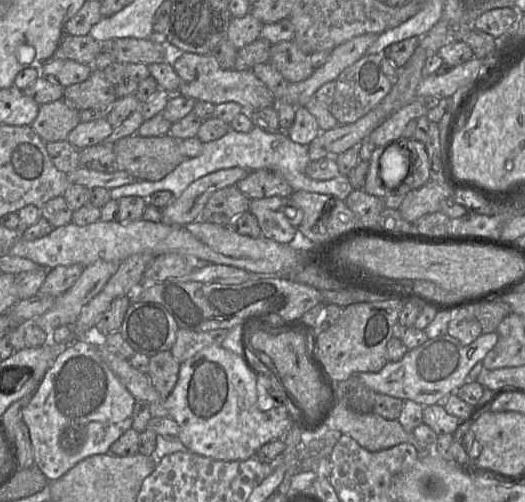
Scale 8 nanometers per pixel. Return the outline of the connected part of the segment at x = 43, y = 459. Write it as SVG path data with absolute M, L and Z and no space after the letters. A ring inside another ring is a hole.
M97 336L79 338L69 344L47 370L39 386L22 410L33 448L34 465L54 481L80 461L94 455L109 453L111 445L131 429L136 399L103 360L96 343Z

